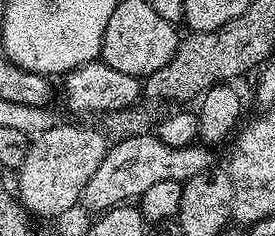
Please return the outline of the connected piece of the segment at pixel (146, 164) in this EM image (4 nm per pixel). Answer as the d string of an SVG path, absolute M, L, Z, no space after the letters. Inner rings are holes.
M154 132L142 133L116 140L108 148L105 159L101 159L101 167L93 171L93 179L85 183L85 191L81 191L79 205L87 208L91 215L102 215L116 205L138 202L141 195L153 183L162 183L164 179L185 182L193 179L193 175L201 175L216 164L210 148L202 143L185 147L168 147Z

